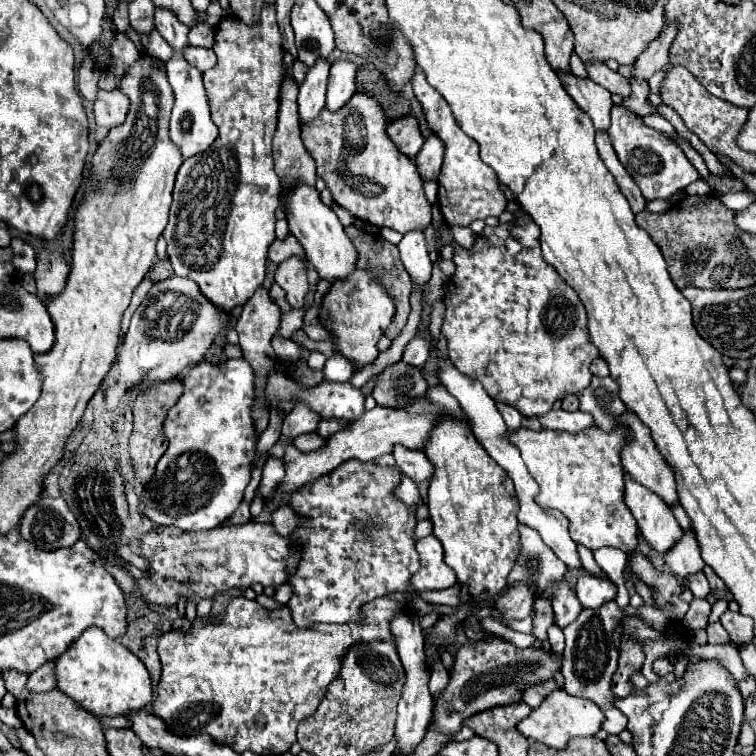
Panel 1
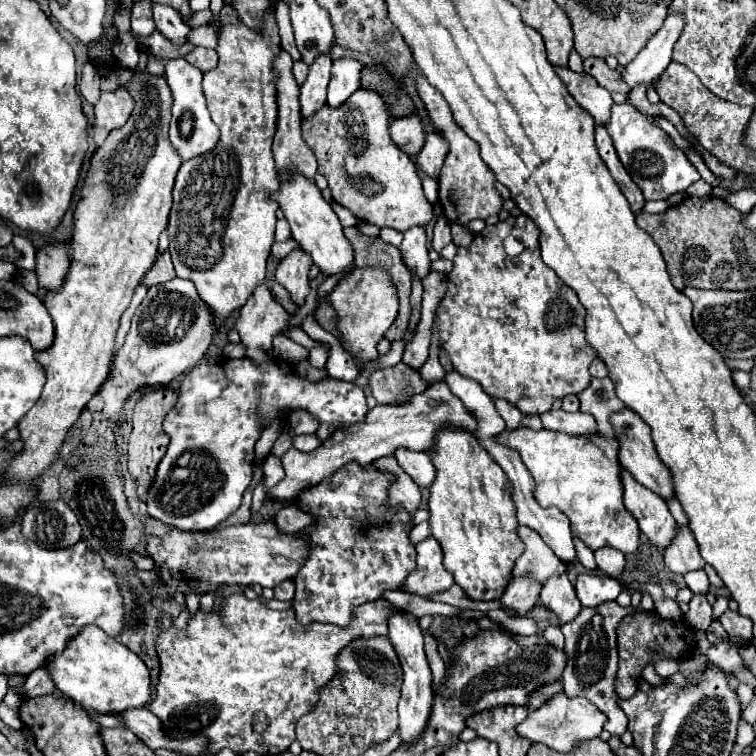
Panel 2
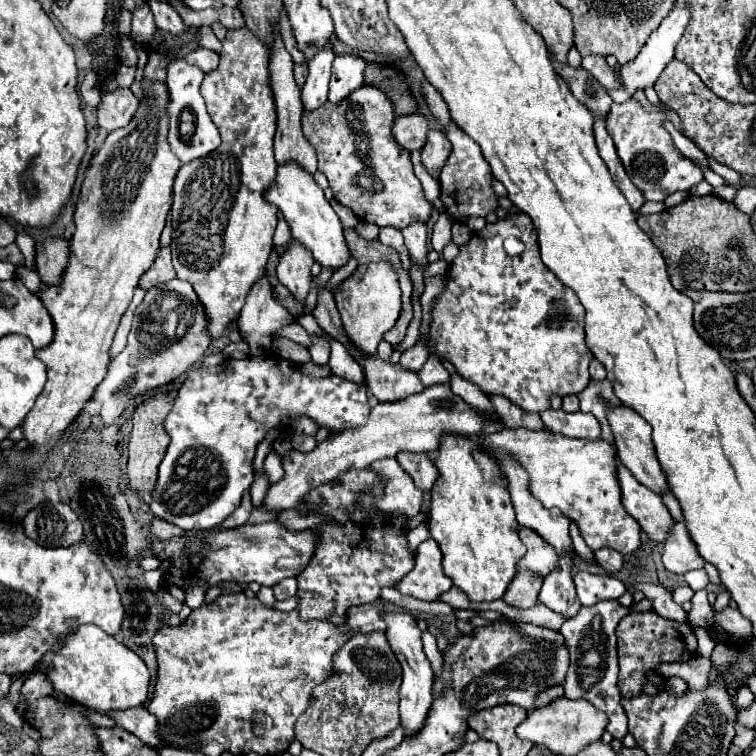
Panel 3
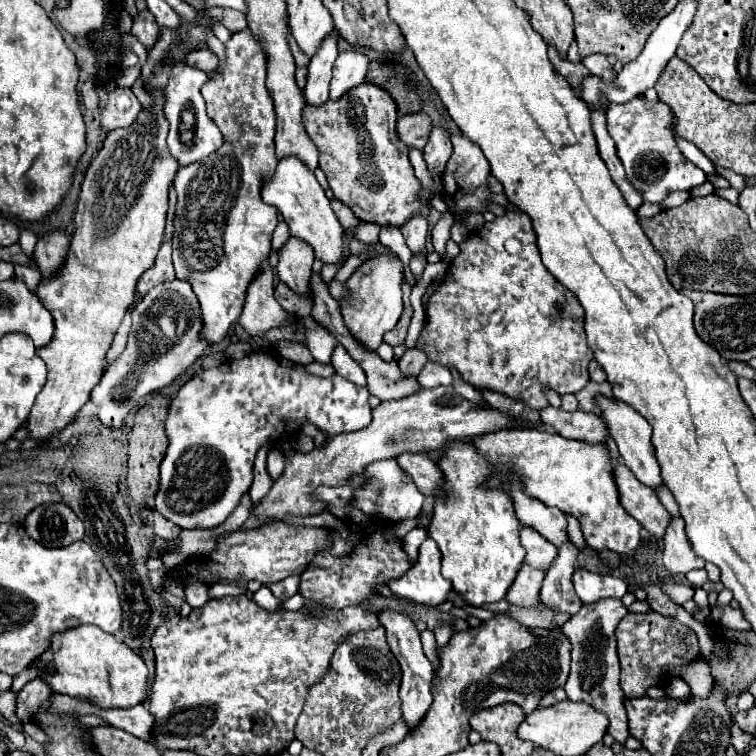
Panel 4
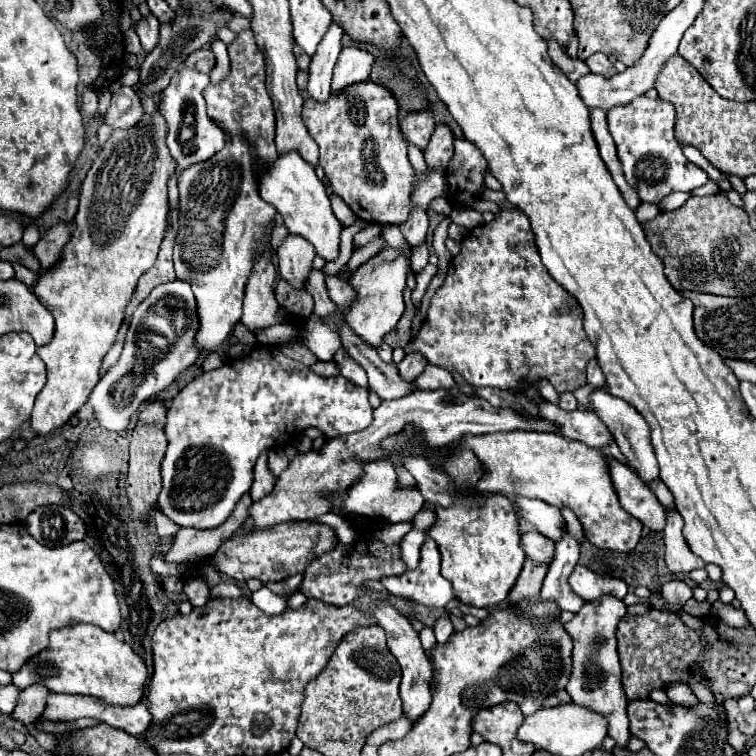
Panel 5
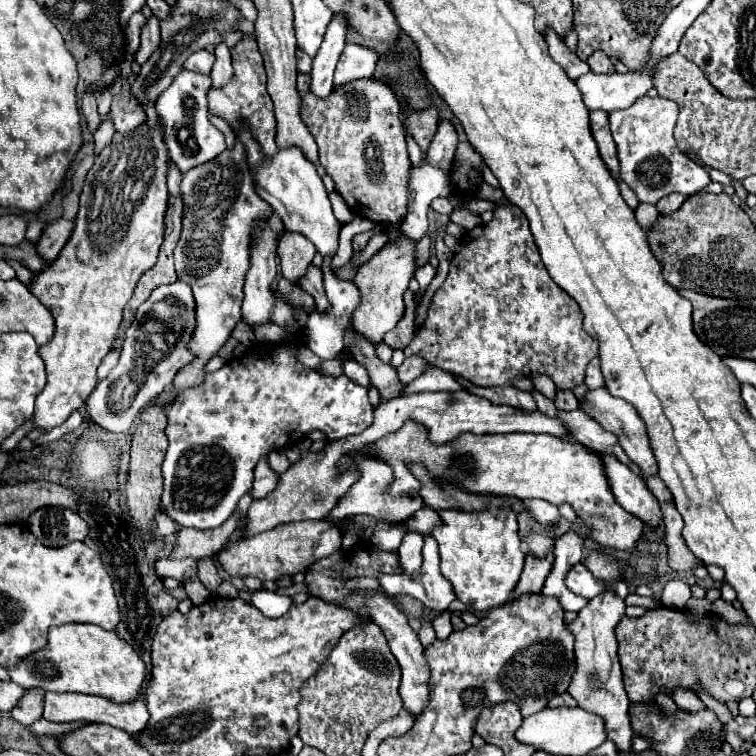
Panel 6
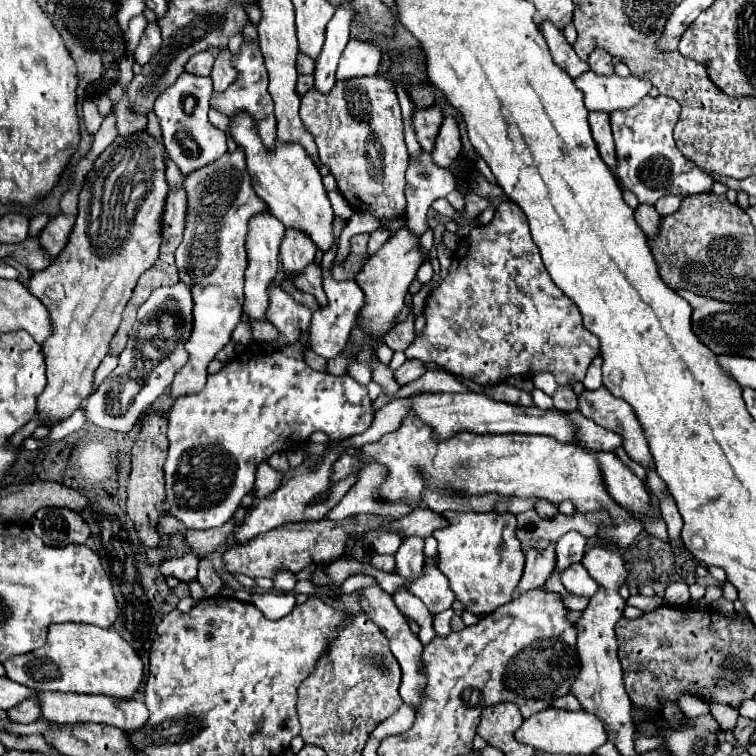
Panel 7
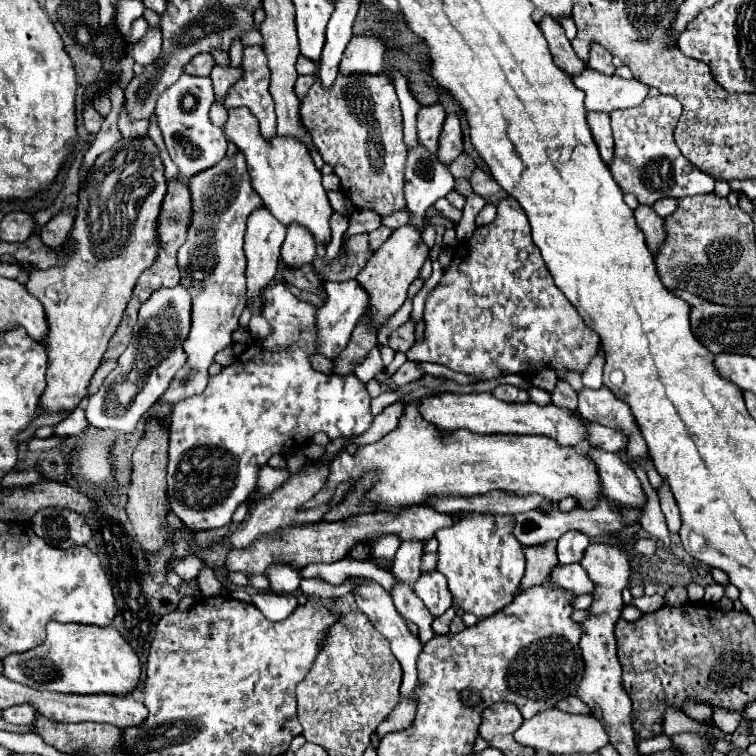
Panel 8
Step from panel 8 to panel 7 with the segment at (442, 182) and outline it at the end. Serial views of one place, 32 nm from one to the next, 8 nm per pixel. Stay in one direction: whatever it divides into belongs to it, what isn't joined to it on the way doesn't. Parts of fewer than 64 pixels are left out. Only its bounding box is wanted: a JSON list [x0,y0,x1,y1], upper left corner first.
[406,150,456,234]

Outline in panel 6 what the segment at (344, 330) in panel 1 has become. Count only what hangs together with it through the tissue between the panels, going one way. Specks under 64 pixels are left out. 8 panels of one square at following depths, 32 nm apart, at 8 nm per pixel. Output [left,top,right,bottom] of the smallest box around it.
[352,232,416,344]

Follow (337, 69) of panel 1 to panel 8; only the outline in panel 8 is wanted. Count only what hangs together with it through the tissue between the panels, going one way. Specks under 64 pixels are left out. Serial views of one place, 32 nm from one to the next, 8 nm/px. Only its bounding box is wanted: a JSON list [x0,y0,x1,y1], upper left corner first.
[340,34,386,74]

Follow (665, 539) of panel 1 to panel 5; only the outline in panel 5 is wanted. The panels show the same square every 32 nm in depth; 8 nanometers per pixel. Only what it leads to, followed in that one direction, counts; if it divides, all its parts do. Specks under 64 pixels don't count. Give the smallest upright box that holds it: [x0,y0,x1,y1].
[608,458,666,532]

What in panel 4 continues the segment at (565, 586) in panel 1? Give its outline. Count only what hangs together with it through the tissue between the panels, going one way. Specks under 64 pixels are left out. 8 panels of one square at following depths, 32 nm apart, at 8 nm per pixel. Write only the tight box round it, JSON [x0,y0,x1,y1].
[540,540,582,614]

